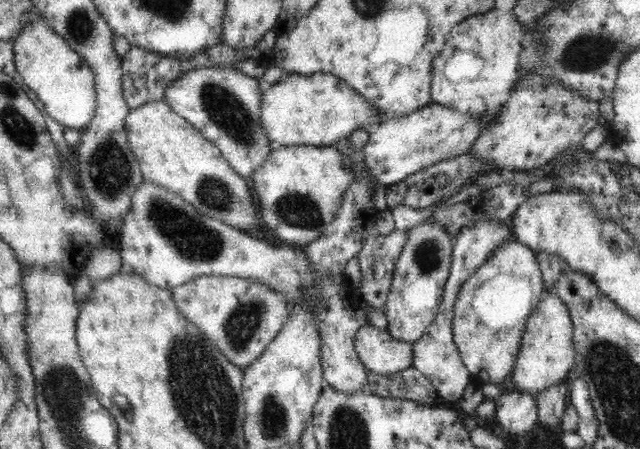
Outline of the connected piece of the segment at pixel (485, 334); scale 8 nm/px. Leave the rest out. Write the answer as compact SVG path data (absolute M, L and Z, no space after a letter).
M516 240L492 250L490 258L462 284L454 307L454 341L463 364L479 385L505 386L514 371L528 318L545 291L537 254Z

